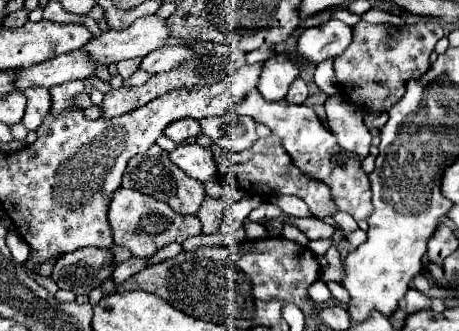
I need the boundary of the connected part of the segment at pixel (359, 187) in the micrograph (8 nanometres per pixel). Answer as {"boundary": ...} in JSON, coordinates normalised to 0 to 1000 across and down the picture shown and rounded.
{"boundary":[[[549,272],[519,320],[505,326],[510,344],[536,344],[553,356],[558,369],[584,375],[588,393],[614,417],[614,441],[632,465],[636,489],[645,508],[654,508],[662,526],[675,538],[688,538],[723,574],[723,604],[732,610],[736,634],[767,647],[776,671],[797,665],[810,647],[810,616],[806,616],[806,544],[802,526],[789,508],[789,489],[771,471],[745,453],[732,429],[732,411],[697,369],[688,338],[671,320],[645,320],[627,314],[623,302],[606,308],[580,308],[562,272]]]}

